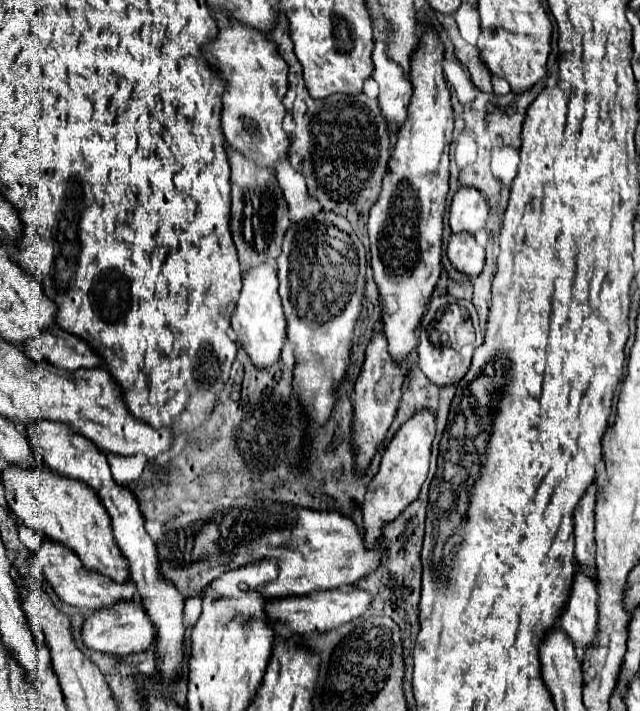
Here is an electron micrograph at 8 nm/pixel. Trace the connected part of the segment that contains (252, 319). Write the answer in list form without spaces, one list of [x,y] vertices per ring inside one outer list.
[[[261,264],[261,266],[249,268],[249,272],[243,280],[237,308],[231,318],[231,326],[237,334],[237,340],[241,342],[241,346],[245,348],[245,352],[249,354],[249,358],[253,360],[257,370],[267,370],[281,358],[281,348],[287,338],[287,334],[285,334],[287,322],[285,322],[285,314],[283,314],[281,296],[277,290],[279,290],[279,280],[277,280],[277,272],[271,266]]]

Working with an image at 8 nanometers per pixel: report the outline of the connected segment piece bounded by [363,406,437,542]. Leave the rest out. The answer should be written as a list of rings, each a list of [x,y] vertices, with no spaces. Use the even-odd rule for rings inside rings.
[[[427,406],[423,410],[415,410],[415,414],[401,424],[393,440],[387,444],[381,458],[379,472],[373,476],[365,494],[365,502],[363,502],[363,522],[365,522],[367,542],[375,542],[375,538],[381,538],[383,524],[395,520],[405,510],[405,506],[419,496],[421,486],[427,478],[427,470],[429,470],[435,424],[437,424],[437,416],[433,410],[429,410]]]

